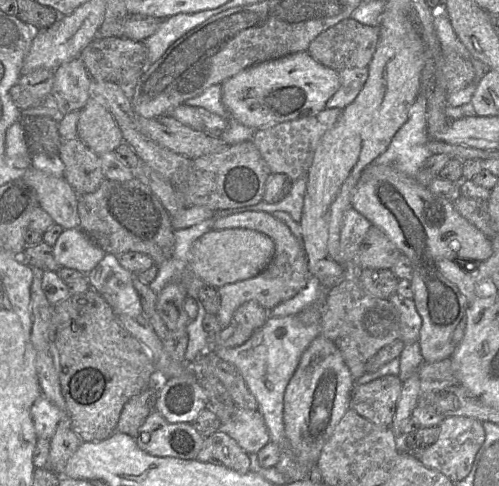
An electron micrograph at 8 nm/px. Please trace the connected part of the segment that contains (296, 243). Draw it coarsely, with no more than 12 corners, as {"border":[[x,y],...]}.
{"border":[[263,211],[220,218],[213,230],[269,236],[275,253],[260,274],[217,288],[222,329],[255,301],[269,311],[311,275],[302,242]]}

